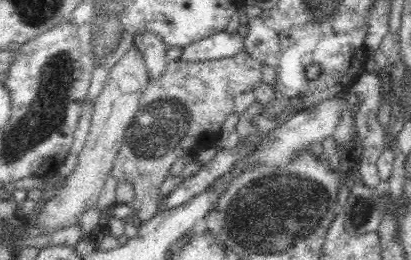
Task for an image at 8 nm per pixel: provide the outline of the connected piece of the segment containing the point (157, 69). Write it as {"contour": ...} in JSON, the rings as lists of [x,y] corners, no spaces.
{"contour":[[[145,31],[145,33],[135,33],[133,35],[134,45],[142,51],[145,58],[145,66],[147,66],[147,74],[151,82],[160,79],[166,69],[166,51],[165,42],[160,35]]]}

